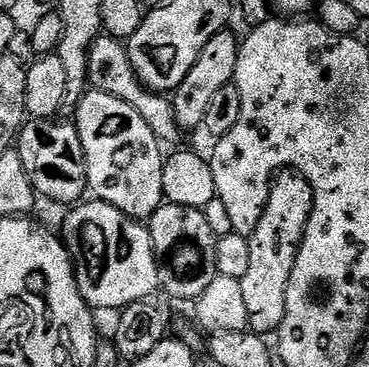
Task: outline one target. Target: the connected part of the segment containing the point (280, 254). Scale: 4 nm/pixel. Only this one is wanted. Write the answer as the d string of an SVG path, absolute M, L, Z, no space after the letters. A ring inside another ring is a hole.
M283 170L274 177L268 194L268 202L264 206L264 214L260 218L256 230L248 238L250 242L249 265L241 280L244 303L248 310L249 331L255 332L258 336L269 337L271 334L277 333L278 328L284 322L284 306L288 302L288 278L292 278L292 266L296 266L298 248L302 245L302 239L313 209L314 188L299 172Z

